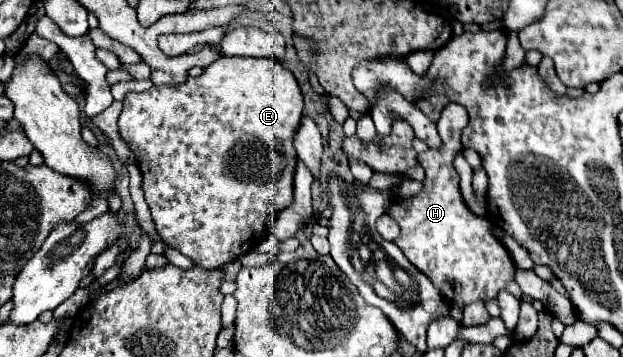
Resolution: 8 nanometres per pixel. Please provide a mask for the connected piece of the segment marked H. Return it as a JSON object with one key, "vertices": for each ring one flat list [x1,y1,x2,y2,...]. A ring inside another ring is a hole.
{"vertices":[[447,104,437,120,437,130,443,140,441,150,427,150,417,156,419,164,425,168,423,192,409,200,395,200,387,214,395,218,401,226,401,236,395,244,401,248,405,258,421,270,435,288,453,304,471,304,475,300,495,298,509,280,513,280,515,264,509,252,493,236,493,226,489,220,473,216,463,204,459,192,459,174,453,168,453,156,461,150,461,130,467,126,469,116,461,104]]}

